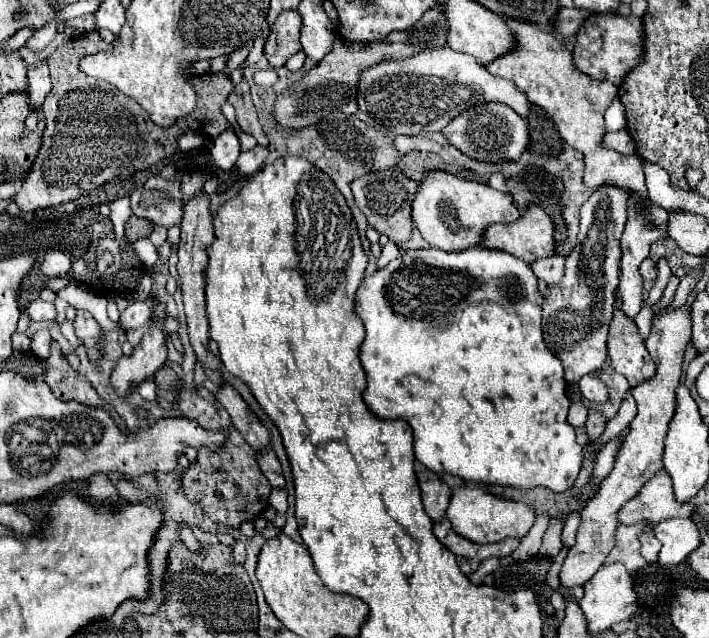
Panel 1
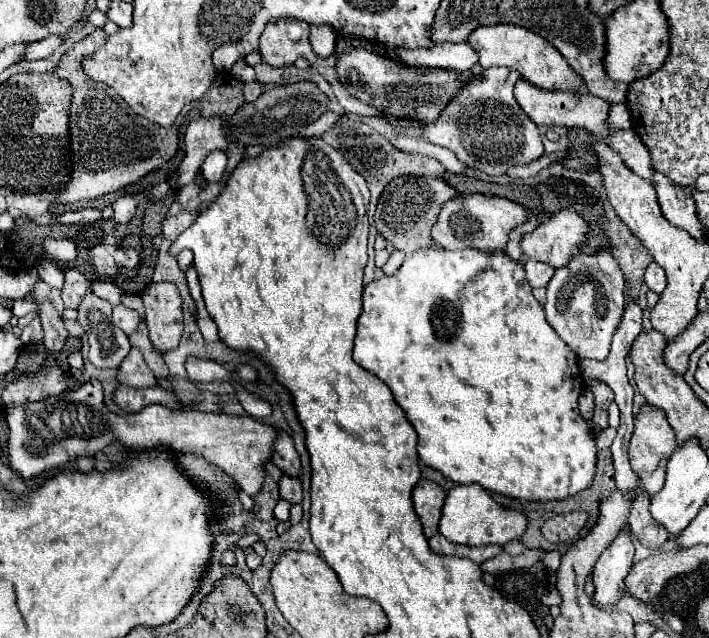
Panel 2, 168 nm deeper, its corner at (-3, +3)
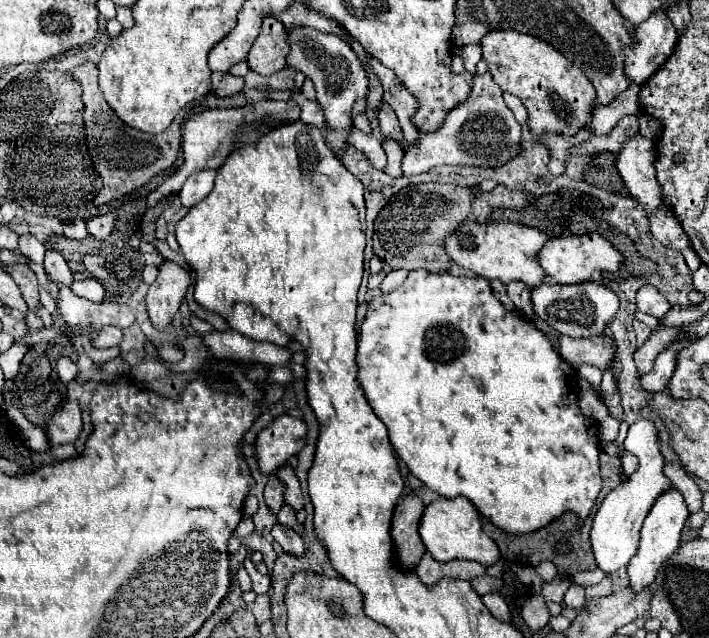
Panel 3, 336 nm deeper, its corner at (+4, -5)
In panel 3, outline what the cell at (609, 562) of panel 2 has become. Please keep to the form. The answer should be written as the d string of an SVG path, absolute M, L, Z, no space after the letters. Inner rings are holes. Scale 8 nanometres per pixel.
M642 417L636 419L628 429L628 437L624 441L624 447L626 447L626 451L630 451L638 457L638 461L640 461L638 469L632 475L628 475L614 491L610 491L604 497L602 505L598 507L598 513L594 515L594 523L592 523L592 531L590 531L594 557L596 557L598 567L604 573L612 573L612 571L628 565L628 561L636 555L640 527L642 527L642 521L646 519L650 507L664 491L674 487L672 481L664 475L666 459L660 453L658 429L656 429L654 421L642 419Z

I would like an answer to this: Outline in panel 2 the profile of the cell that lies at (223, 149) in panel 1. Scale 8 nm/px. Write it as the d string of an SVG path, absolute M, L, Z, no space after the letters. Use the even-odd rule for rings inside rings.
M211 151L205 159L205 163L201 165L201 173L209 183L215 183L223 177L227 167L227 153L225 151Z

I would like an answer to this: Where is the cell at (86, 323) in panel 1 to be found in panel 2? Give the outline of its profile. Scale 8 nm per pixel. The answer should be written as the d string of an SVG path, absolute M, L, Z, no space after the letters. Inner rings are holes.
M67 269L65 271L65 287L61 291L65 307L77 309L79 303L83 301L83 295L89 295L89 293L91 293L91 283L85 279L85 275L75 269Z

